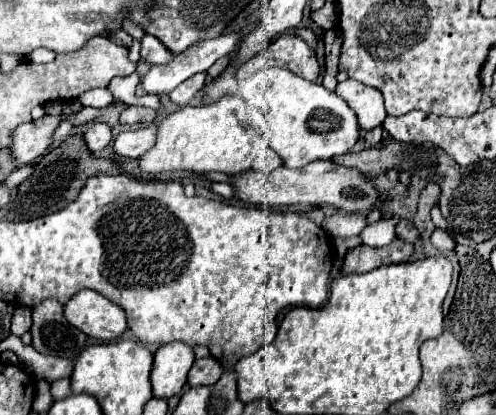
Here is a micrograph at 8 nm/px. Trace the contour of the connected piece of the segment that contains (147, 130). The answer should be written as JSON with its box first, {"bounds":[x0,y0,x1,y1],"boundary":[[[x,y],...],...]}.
{"bounds":[114,123,156,159],"boundary":[[[156,123],[134,131],[122,131],[114,141],[114,151],[118,155],[138,159],[142,153],[146,153],[154,145],[154,141],[156,141]]]}

